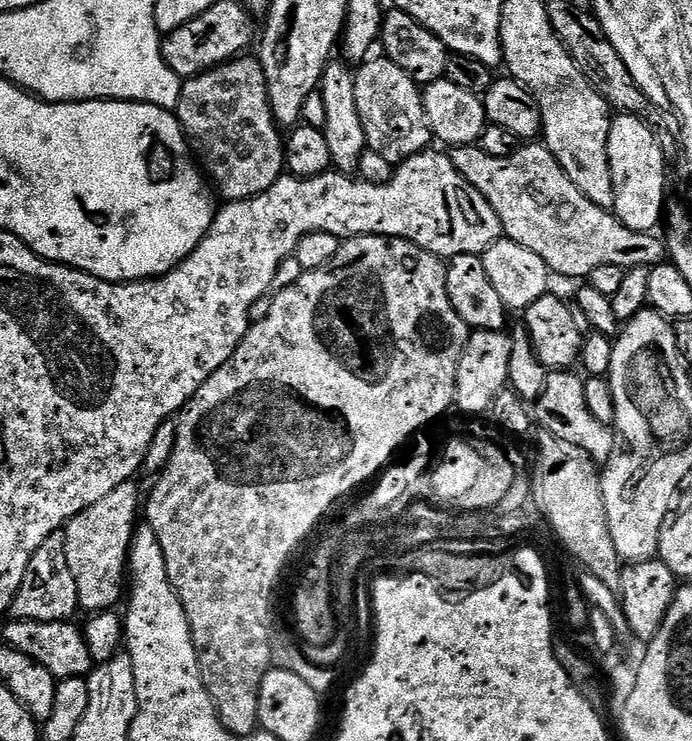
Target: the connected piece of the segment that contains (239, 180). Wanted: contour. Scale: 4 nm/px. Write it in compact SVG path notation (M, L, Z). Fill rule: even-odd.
M239 56L201 75L189 77L181 83L180 101L174 110L195 159L210 177L215 191L221 197L224 195L223 199L228 202L248 200L251 196L270 190L270 186L274 186L274 182L280 179L286 168L284 162L286 140L272 113L265 72L259 59L250 57Z

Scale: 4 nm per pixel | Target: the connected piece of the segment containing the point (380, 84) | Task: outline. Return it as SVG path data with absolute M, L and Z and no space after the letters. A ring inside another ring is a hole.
M365 59L354 72L354 98L358 98L358 114L366 130L368 147L393 162L409 160L425 151L431 145L428 143L434 140L427 114L424 113L421 85L414 83L406 70L402 70L392 60L372 59Z

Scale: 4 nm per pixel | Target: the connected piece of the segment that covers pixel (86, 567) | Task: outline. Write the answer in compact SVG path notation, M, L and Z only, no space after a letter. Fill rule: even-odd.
M129 482L110 490L102 502L94 502L82 510L63 529L66 538L66 562L78 586L78 602L88 614L99 614L115 609L126 592L126 567L128 548L132 544L134 525L137 523L136 507L141 507L142 492Z

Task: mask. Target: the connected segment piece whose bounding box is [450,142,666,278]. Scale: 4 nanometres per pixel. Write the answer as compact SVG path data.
M528 142L517 147L509 156L491 156L486 154L476 144L458 145L451 149L450 155L454 166L494 206L494 214L498 214L503 235L509 240L518 242L518 246L526 246L526 250L534 250L542 262L553 273L561 272L564 276L591 277L593 270L598 266L618 266L625 270L634 268L655 268L665 263L666 244L652 232L639 232L630 230L609 209L598 206L570 182L570 178L564 173L564 167L556 161L543 143Z

